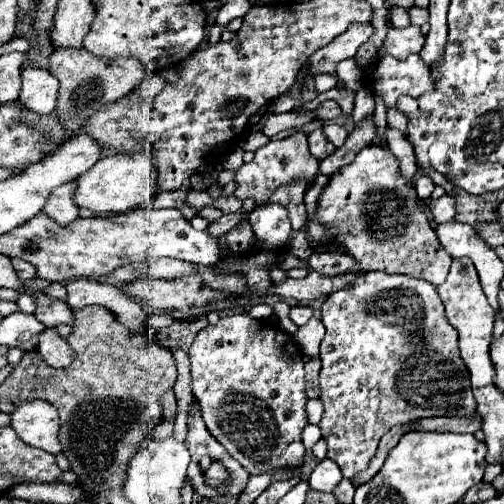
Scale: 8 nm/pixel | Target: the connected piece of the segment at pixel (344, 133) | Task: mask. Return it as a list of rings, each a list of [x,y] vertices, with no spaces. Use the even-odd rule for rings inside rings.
[[[326,123],[326,125],[324,125],[324,135],[326,135],[336,147],[340,147],[340,145],[346,141],[346,137],[348,137],[348,129],[346,129],[344,125],[340,125],[340,123]]]

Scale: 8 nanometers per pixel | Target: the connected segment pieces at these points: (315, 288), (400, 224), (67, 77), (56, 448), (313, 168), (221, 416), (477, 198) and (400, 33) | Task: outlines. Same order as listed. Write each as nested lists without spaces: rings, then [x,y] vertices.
[[[310,269],[310,275],[306,279],[288,279],[282,285],[272,285],[268,289],[270,295],[280,295],[280,297],[294,297],[294,299],[320,299],[320,297],[328,297],[332,291],[344,289],[344,287],[352,287],[354,279],[356,279],[356,269],[350,269],[342,275],[336,277],[326,277],[320,275],[316,271]]]
[[[380,145],[364,147],[364,151],[360,151],[348,167],[340,167],[340,171],[336,171],[336,175],[330,177],[328,185],[318,197],[316,219],[326,227],[326,235],[336,243],[340,243],[342,249],[350,257],[354,257],[354,261],[360,265],[360,271],[364,273],[370,271],[400,273],[424,279],[432,285],[440,285],[448,277],[452,257],[444,251],[444,247],[440,247],[440,241],[436,239],[436,233],[430,227],[430,221],[420,207],[414,185],[402,177],[400,163],[390,149],[384,149]]]
[[[58,49],[50,55],[50,73],[60,81],[56,113],[68,135],[74,135],[90,115],[100,107],[118,101],[128,95],[144,77],[146,69],[138,59],[118,57],[118,59],[98,59],[84,49]]]
[[[24,401],[12,413],[12,429],[30,447],[44,449],[52,455],[58,455],[62,451],[62,445],[58,441],[58,411],[48,401]]]
[[[296,131],[294,135],[286,137],[286,139],[270,139],[264,147],[260,147],[254,153],[254,159],[250,163],[244,163],[238,171],[236,171],[236,197],[240,201],[252,197],[256,199],[258,205],[264,205],[266,199],[270,197],[270,193],[274,193],[280,185],[292,183],[292,181],[312,181],[318,173],[318,161],[312,159],[312,153],[308,149],[308,135],[304,131]]]
[[[242,313],[222,317],[216,325],[202,329],[188,353],[192,363],[192,391],[208,431],[250,475],[262,475],[276,469],[296,471],[306,463],[306,449],[300,439],[302,429],[308,425],[304,409],[308,401],[304,395],[304,361],[302,351],[292,339],[294,335],[286,335],[286,331],[272,325],[272,321],[254,321]]]
[[[456,189],[452,197],[456,199],[456,209],[458,209],[456,221],[468,223],[468,225],[496,221],[496,207],[502,203],[502,191],[472,195],[463,189]]]
[[[414,25],[406,27],[406,29],[390,27],[388,35],[384,37],[380,55],[392,55],[402,61],[408,55],[418,53],[422,47],[424,47],[424,35],[422,35],[420,27],[414,27]]]

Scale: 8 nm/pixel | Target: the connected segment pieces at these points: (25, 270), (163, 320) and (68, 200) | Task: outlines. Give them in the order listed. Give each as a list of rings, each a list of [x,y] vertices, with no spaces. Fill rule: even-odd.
[[[12,259],[12,265],[14,265],[14,269],[16,269],[16,273],[18,273],[18,277],[20,277],[22,281],[32,279],[34,273],[36,273],[36,269],[32,267],[32,263],[28,263],[28,261],[24,261],[24,259]]]
[[[154,313],[154,315],[148,317],[148,325],[154,327],[154,329],[158,329],[158,327],[166,327],[166,325],[172,325],[172,323],[174,323],[174,321],[170,319],[168,313]]]
[[[76,181],[64,183],[52,191],[48,197],[44,211],[60,225],[72,223],[72,219],[78,217],[78,205],[74,203],[74,191],[76,191]]]

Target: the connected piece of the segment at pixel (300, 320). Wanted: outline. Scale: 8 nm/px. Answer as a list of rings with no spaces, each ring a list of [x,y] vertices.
[[[292,307],[290,309],[290,319],[296,325],[304,325],[312,317],[312,307]]]

